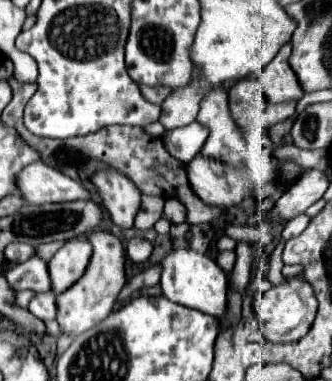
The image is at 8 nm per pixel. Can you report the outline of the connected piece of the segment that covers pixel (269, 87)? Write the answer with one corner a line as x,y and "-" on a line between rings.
285,44
281,48
281,54
277,54
277,58
273,58
273,62
269,62
269,66
261,70
261,74
257,74
257,80
261,82
269,104
289,102
289,100
297,102
303,98
299,80
287,64
289,56
291,56
291,44

